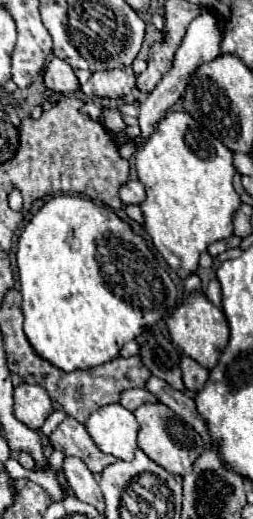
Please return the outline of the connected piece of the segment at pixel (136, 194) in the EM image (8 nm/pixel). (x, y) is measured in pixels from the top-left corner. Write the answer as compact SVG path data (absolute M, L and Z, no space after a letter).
M128 180L126 184L120 186L118 194L120 194L120 200L124 204L140 204L144 200L144 196L146 196L144 186L140 184L140 180Z

